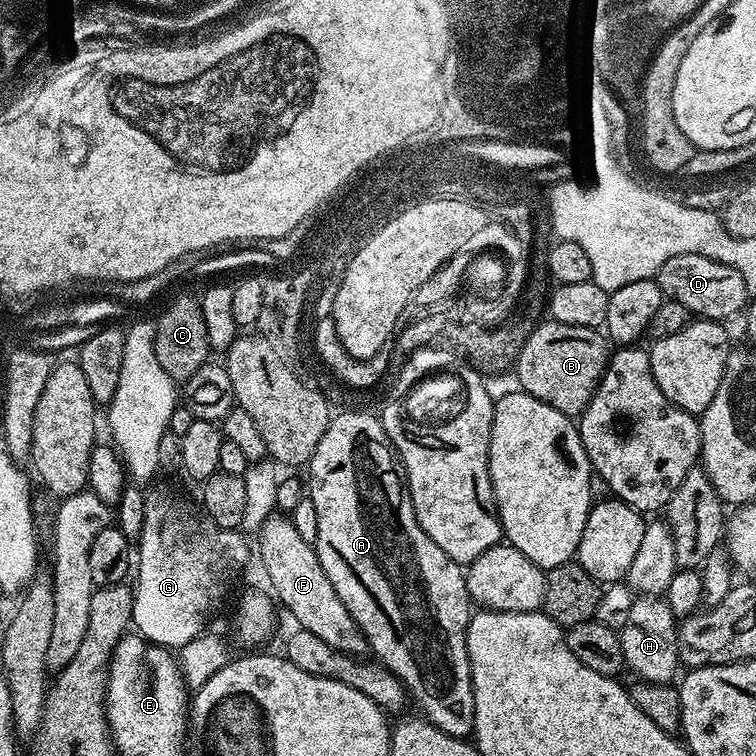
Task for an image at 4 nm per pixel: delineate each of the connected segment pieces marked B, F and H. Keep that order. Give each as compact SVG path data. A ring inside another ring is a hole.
M548 318L526 338L514 361L514 371L523 391L546 402L546 406L554 406L554 410L576 418L586 410L590 398L596 393L609 355L610 344L603 331L586 326L566 326Z
M284 514L268 516L259 530L258 539L260 564L268 575L267 587L274 593L279 607L283 611L285 608L300 623L297 625L303 631L318 634L318 638L322 638L339 652L347 652L349 656L357 658L363 657L363 652L369 651L367 638L362 634L358 622L354 622L350 610L346 610L342 598L338 598L334 582L326 578L326 570L322 570L322 562L314 545L298 535L291 519Z
M636 596L634 606L630 606L630 618L626 618L626 626L618 629L622 642L622 654L627 671L633 672L633 677L645 680L651 684L667 684L673 679L676 668L681 667L680 655L678 655L678 617L670 610L667 599L664 596Z

